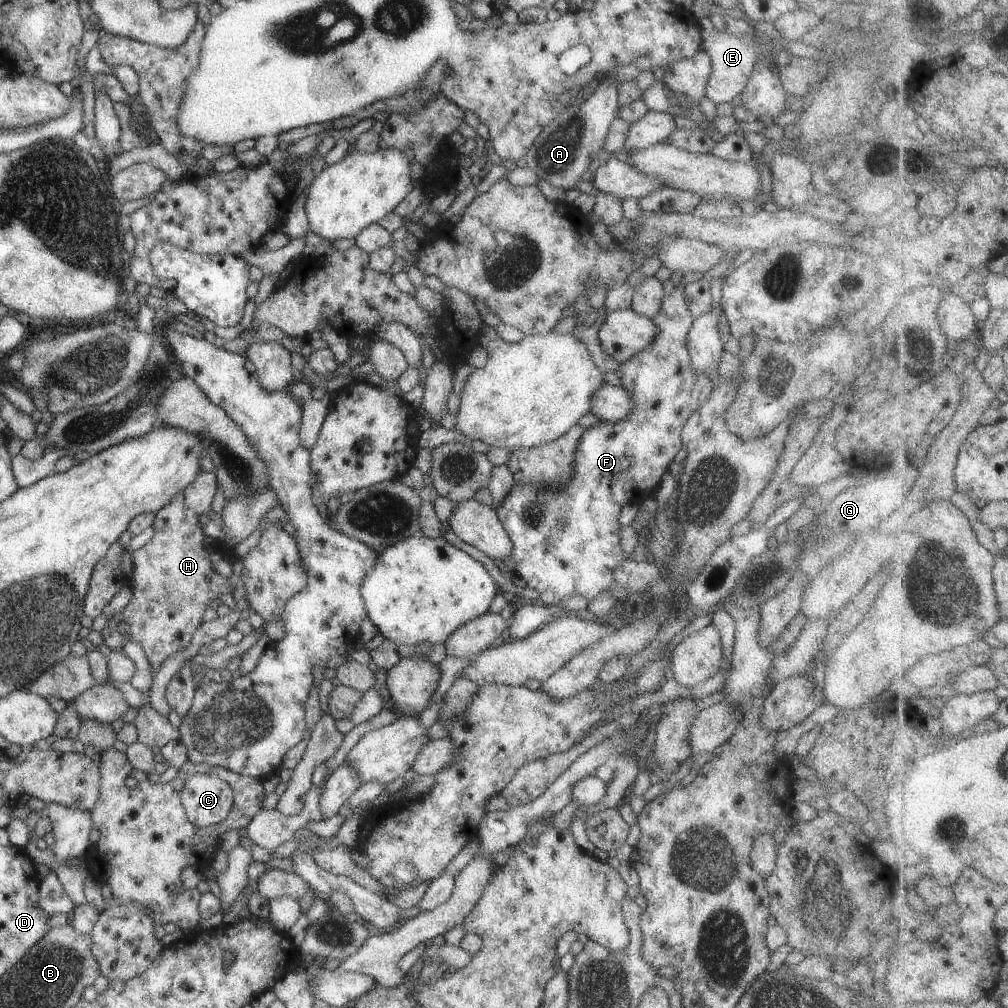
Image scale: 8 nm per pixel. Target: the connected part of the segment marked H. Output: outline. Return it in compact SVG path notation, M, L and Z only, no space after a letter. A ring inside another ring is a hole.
M200 470L194 482L155 514L154 536L147 544L131 552L133 597L122 611L109 619L100 632L103 644L112 651L121 651L129 640L140 643L153 675L169 656L190 644L212 600L228 593L237 596L228 579L213 568L210 553L203 544L205 535L200 516L218 507L218 488L217 476ZM120 622L128 622L128 635L118 633Z

